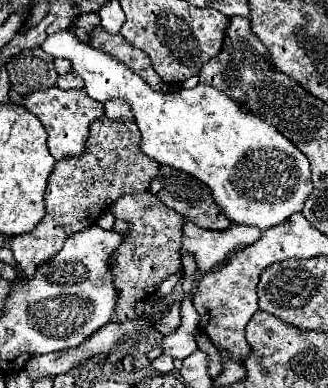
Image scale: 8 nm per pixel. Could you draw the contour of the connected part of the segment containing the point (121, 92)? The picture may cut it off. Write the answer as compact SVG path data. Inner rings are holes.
M68 30L48 36L42 44L42 50L46 50L54 58L70 60L72 70L84 80L84 90L88 92L90 98L98 102L108 102L114 98L126 100L132 108L134 120L142 134L142 142L140 142L142 152L160 164L188 172L198 180L202 180L204 184L208 184L212 190L212 198L234 224L250 224L250 226L258 226L260 230L266 230L276 224L282 224L294 212L302 212L304 202L312 192L308 158L270 124L266 124L264 120L260 120L250 112L242 112L242 108L226 94L218 92L212 86L202 86L202 84L198 84L192 90L158 94L132 68L120 64L120 60L114 60L114 56L110 56L108 52L100 52L90 44L80 42Z

